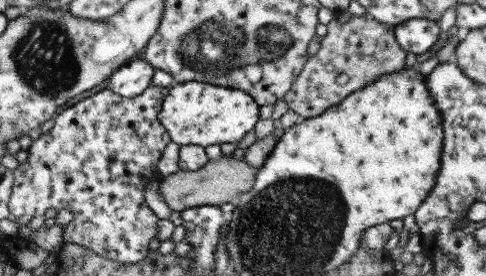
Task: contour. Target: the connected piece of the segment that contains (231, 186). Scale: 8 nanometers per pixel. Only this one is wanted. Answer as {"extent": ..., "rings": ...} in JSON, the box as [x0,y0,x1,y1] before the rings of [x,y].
{"extent":[157,156,255,212],"rings":[[[221,156],[218,159],[209,159],[198,170],[178,171],[161,178],[157,190],[168,208],[177,212],[197,205],[211,204],[219,207],[225,202],[233,203],[238,194],[250,189],[254,183],[254,174],[255,168],[250,167],[244,161],[235,160],[229,156]]]}

